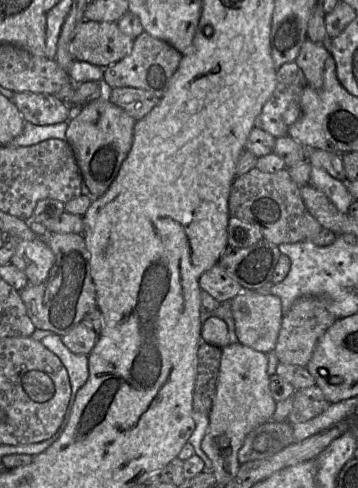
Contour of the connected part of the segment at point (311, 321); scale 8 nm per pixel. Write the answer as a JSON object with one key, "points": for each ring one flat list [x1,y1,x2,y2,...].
{"points":[[307,296,297,299,282,317,274,352,280,363,306,367,321,336,337,319,328,311,324,301]]}

